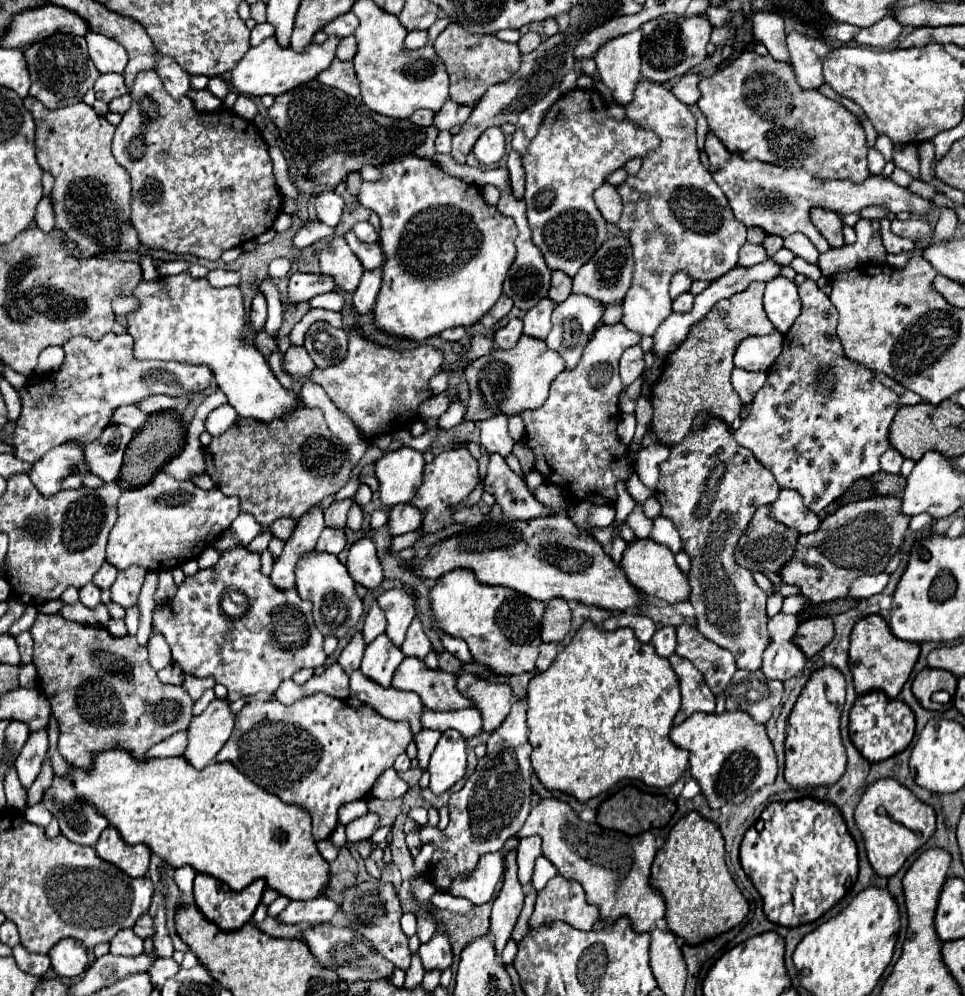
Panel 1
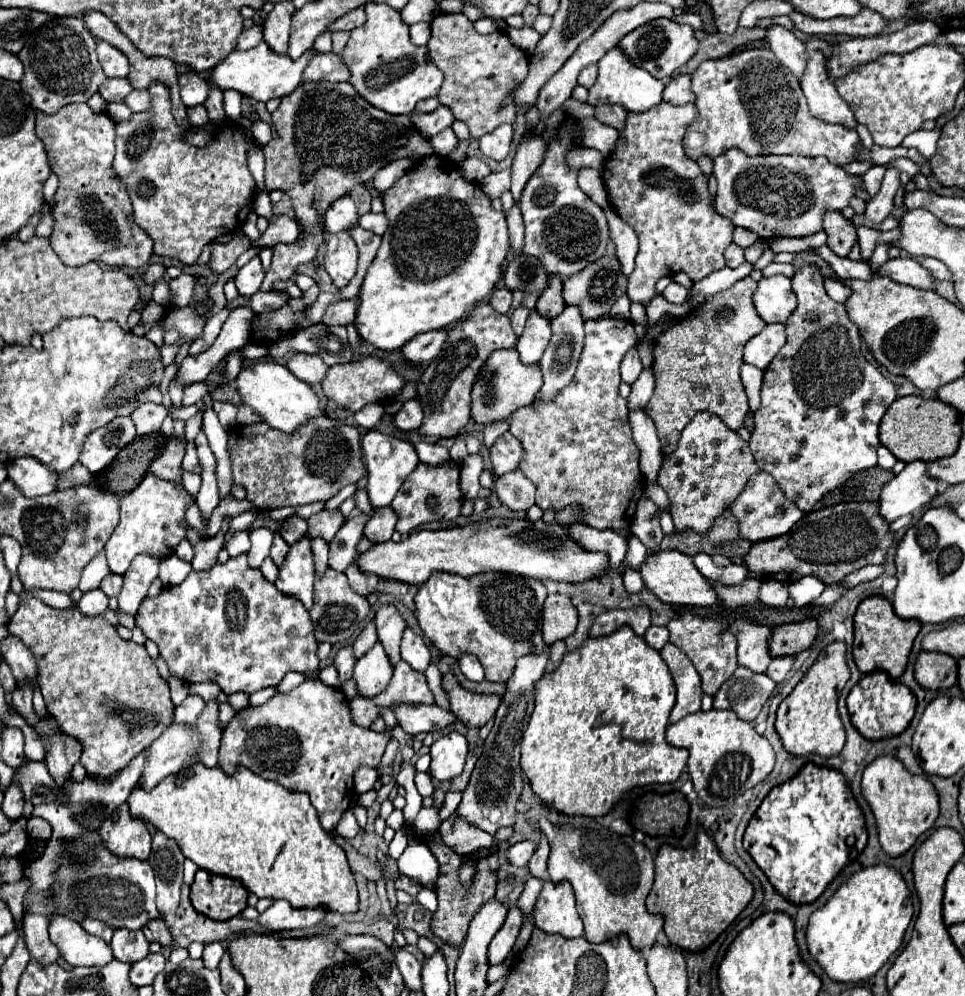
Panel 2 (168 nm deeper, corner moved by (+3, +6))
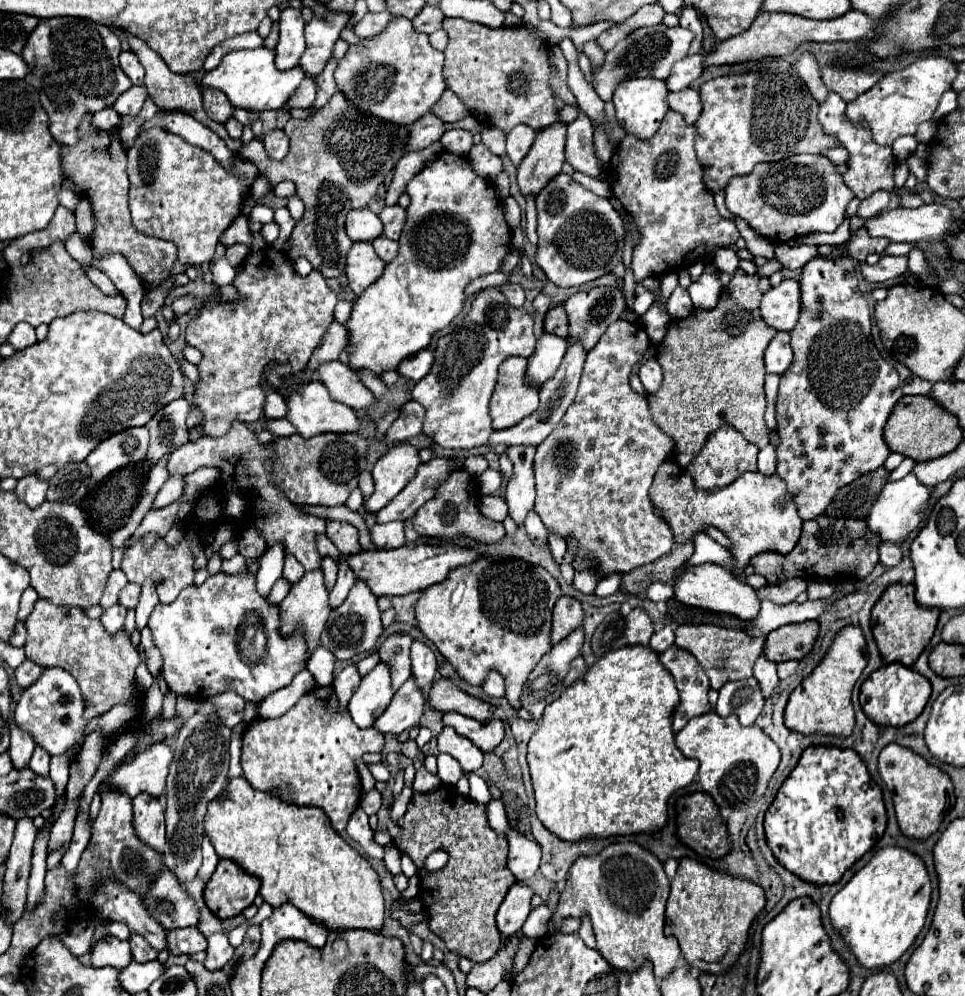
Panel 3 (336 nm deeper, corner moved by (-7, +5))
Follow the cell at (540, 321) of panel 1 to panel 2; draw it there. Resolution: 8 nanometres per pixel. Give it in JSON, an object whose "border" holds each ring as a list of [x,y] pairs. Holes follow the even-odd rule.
{"border":[[[532,311],[532,315],[526,321],[524,333],[520,335],[520,341],[516,345],[520,353],[520,361],[524,365],[538,365],[548,343],[550,343],[550,321]]]}

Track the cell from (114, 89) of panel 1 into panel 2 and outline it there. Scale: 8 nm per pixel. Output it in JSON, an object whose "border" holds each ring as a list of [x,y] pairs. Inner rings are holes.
{"border":[[[108,79],[102,87],[100,87],[100,95],[108,101],[108,103],[118,103],[124,101],[126,95],[132,91],[134,87],[130,85],[128,79]]]}

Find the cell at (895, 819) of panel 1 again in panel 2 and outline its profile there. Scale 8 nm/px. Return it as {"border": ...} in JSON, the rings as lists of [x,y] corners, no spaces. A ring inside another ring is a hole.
{"border":[[[888,755],[876,757],[864,769],[862,793],[876,817],[882,849],[892,857],[906,853],[916,843],[916,839],[934,825],[940,811],[934,785],[922,775],[912,775],[900,759]]]}

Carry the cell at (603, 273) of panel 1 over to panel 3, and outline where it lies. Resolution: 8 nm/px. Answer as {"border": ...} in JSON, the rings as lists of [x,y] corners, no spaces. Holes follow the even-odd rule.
{"border":[[[590,288],[572,294],[564,308],[570,320],[570,334],[584,340],[584,348],[592,350],[602,332],[620,318],[626,308],[626,300],[620,288]]]}

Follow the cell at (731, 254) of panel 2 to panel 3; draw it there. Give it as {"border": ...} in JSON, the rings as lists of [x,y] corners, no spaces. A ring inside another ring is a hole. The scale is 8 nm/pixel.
{"border":[[[722,248],[722,250],[716,252],[716,256],[714,256],[714,264],[716,264],[716,268],[718,268],[720,272],[732,276],[732,274],[738,270],[738,266],[740,266],[740,258],[738,258],[738,254],[736,254],[732,248]]]}

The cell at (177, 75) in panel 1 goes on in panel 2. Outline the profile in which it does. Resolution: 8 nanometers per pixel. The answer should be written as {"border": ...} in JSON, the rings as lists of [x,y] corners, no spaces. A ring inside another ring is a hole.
{"border":[[[186,71],[178,77],[180,81],[180,95],[186,107],[196,107],[196,105],[204,105],[206,97],[208,97],[208,83],[194,71]]]}

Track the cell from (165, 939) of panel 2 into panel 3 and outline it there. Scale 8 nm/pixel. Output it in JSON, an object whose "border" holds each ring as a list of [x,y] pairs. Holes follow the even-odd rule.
{"border":[[[176,928],[168,930],[168,950],[170,954],[196,954],[200,950],[206,950],[206,938],[200,936],[196,928]]]}

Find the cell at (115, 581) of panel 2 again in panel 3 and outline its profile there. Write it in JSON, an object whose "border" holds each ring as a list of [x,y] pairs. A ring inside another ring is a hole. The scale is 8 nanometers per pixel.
{"border":[[[128,582],[128,584],[122,588],[120,596],[118,596],[118,604],[122,604],[124,608],[134,608],[134,606],[138,604],[138,596],[140,596],[140,584]]]}

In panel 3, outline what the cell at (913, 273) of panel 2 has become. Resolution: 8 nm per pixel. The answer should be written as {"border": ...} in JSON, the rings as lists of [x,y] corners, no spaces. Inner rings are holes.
{"border":[[[882,256],[876,266],[868,266],[864,262],[864,264],[860,264],[860,268],[868,282],[884,284],[884,282],[892,282],[906,274],[908,258],[906,256]]]}

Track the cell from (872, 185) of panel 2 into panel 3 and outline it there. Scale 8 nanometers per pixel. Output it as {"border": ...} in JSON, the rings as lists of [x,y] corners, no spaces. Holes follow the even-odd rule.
{"border":[[[878,190],[872,196],[868,196],[866,200],[862,200],[862,204],[858,208],[858,216],[872,218],[872,216],[880,214],[882,210],[886,210],[888,202],[890,202],[890,192],[888,190]]]}

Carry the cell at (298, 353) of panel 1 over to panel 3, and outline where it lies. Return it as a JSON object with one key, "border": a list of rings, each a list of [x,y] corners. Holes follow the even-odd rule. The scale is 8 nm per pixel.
{"border":[[[340,362],[320,364],[316,370],[316,378],[328,388],[332,400],[342,402],[354,410],[368,408],[374,404],[372,392],[354,376],[354,372]]]}

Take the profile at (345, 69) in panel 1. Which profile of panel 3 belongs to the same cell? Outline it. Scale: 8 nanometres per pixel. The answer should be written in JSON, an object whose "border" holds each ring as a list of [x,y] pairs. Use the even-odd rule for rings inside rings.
{"border":[[[306,76],[302,80],[302,84],[296,88],[292,100],[288,100],[288,104],[284,106],[284,110],[290,110],[290,108],[310,108],[314,104],[314,100],[316,100],[316,92],[318,92],[316,78]]]}

